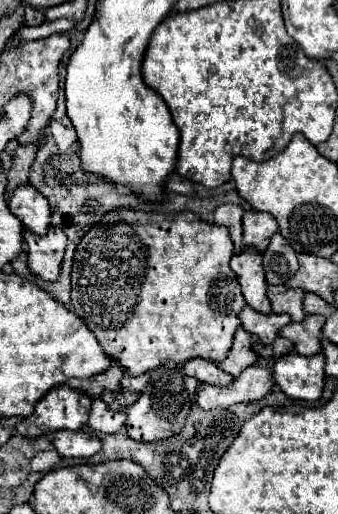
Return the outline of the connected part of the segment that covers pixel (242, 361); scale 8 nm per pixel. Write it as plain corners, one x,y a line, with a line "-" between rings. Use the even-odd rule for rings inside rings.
237,329
237,335
233,337
233,347
229,349
229,355
223,361
217,361
217,367
221,367
225,373
239,377
241,371
249,365
255,363
257,353
253,351
253,335
247,333
245,329

